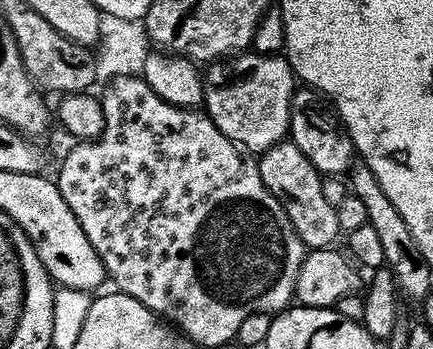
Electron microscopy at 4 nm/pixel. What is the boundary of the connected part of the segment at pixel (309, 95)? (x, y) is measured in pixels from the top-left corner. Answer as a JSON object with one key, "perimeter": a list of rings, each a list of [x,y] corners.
{"perimeter":[[[299,87],[295,90],[289,115],[289,139],[301,150],[301,155],[305,155],[309,163],[313,163],[316,171],[328,178],[335,177],[338,173],[346,174],[357,157],[351,137],[343,128],[332,102],[319,90],[310,87]]]}

